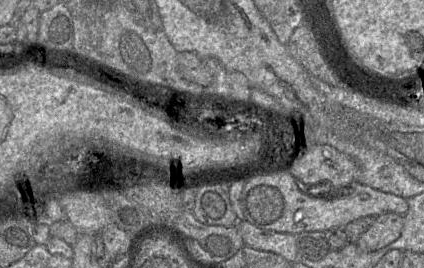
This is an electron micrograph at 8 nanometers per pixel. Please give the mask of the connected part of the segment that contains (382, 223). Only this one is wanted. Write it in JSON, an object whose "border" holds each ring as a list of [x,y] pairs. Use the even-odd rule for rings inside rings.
{"border":[[[393,212],[375,217],[372,225],[356,241],[363,251],[379,250],[399,238],[404,224],[404,215]]]}

